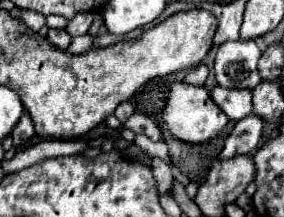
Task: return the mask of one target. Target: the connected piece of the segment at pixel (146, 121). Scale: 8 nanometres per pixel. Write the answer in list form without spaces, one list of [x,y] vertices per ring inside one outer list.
[[[135,112],[133,116],[129,116],[129,120],[123,124],[123,128],[133,130],[135,134],[145,134],[145,136],[149,136],[151,140],[163,140],[159,126],[157,126],[149,116],[139,114],[139,112]]]

